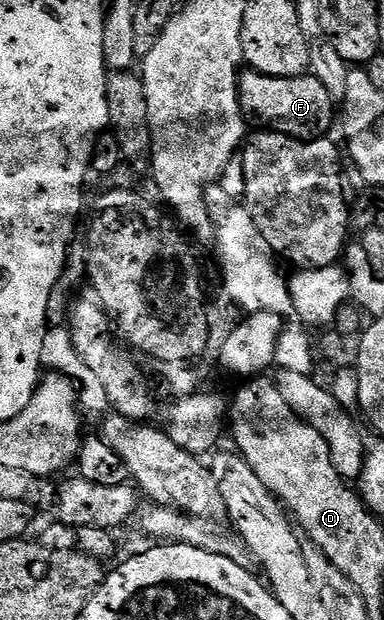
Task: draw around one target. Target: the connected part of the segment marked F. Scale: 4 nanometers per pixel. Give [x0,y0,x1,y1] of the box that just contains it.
[239,71,337,139]

